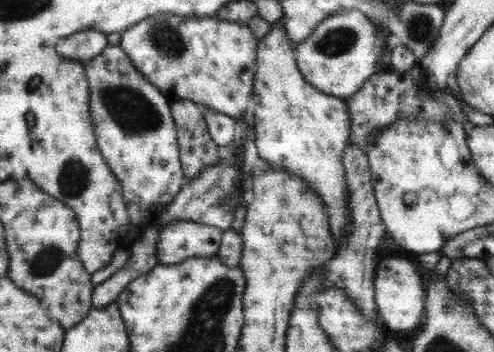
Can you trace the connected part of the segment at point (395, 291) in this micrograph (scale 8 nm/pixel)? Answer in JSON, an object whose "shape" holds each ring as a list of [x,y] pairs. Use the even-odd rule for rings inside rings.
{"shape":[[[394,255],[377,263],[374,276],[375,302],[380,324],[385,330],[408,332],[420,328],[426,301],[424,284],[424,274],[406,257]]]}

